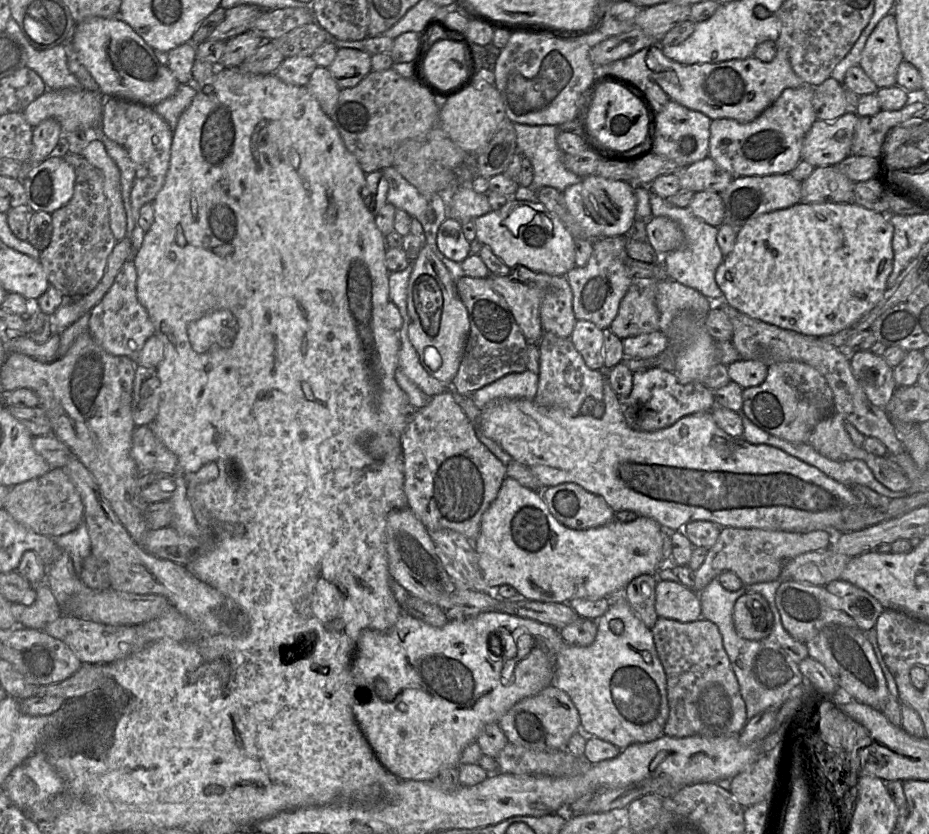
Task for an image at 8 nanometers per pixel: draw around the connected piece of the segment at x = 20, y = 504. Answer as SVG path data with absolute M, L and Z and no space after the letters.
M51 468L38 478L11 487L3 509L29 530L51 538L72 532L84 519L84 506L81 497L63 468Z

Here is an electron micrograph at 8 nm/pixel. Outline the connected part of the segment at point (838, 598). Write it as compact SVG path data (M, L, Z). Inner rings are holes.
M834 580L824 587L827 603L852 617L856 622L856 628L862 632L873 628L885 610L876 598L847 581Z

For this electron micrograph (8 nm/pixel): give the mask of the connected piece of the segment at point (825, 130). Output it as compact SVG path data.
M851 112L833 121L817 119L802 141L801 159L813 167L839 164L851 153L858 119Z

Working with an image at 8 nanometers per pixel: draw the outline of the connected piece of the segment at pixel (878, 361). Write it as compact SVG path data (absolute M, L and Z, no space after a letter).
M869 350L850 354L849 360L855 378L871 403L877 407L886 407L897 388L893 378L894 368L882 356Z

